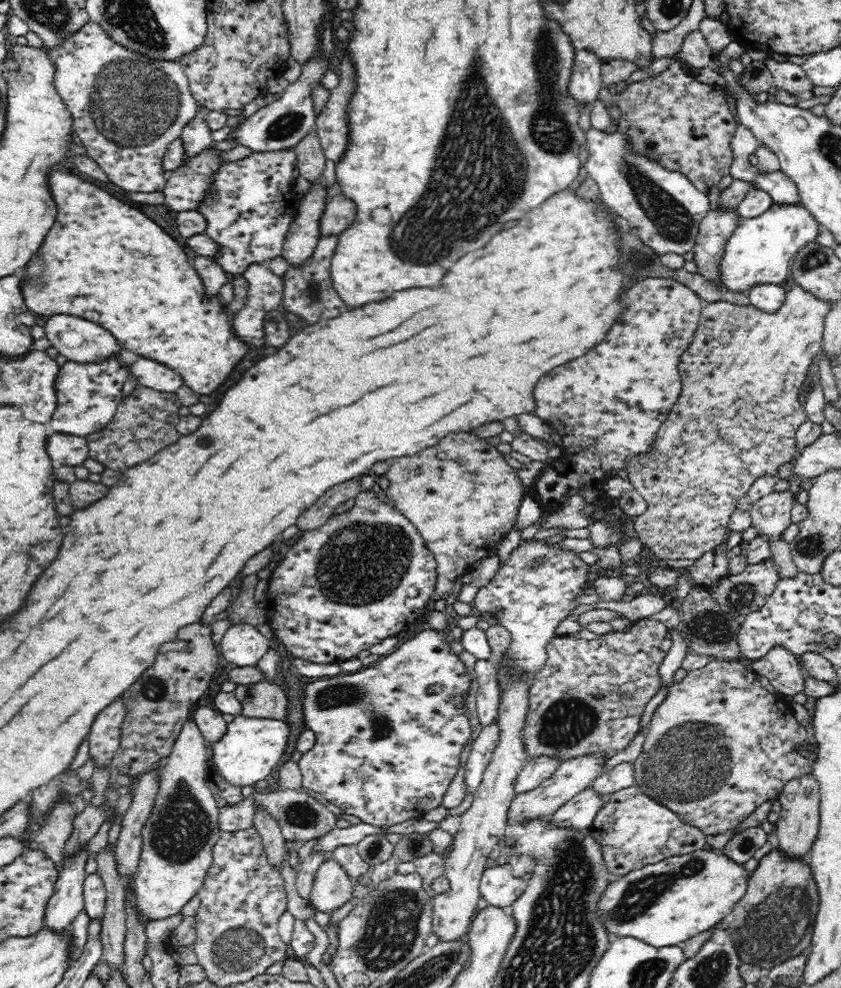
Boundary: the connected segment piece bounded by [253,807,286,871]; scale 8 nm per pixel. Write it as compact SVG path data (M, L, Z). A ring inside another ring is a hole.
M256 807L253 816L253 826L262 837L266 855L268 855L270 865L281 869L281 862L283 861L285 851L286 839L281 833L280 827L274 818L266 814L262 807Z

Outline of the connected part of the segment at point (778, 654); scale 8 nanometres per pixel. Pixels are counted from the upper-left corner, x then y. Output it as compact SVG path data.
M774 648L764 658L752 662L752 670L765 676L783 697L793 697L803 692L805 677L798 657L785 648Z

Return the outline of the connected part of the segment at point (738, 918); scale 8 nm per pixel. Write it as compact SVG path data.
M777 848L759 860L749 876L744 896L733 906L731 914L724 918L723 928L732 937L741 963L750 963L768 971L794 956L808 952L818 909L819 894L807 859L792 859Z

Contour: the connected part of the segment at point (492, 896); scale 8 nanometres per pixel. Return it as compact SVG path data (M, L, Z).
M510 863L496 865L485 869L480 884L480 896L489 905L510 908L516 898L522 894L522 890L528 886L528 875L514 877L514 871L510 869Z

